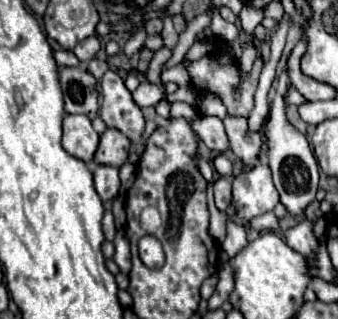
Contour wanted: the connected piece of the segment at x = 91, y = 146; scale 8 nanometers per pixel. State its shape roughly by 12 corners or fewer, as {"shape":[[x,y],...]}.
{"shape":[[66,115],[62,147],[92,163],[98,133],[86,115]]}

